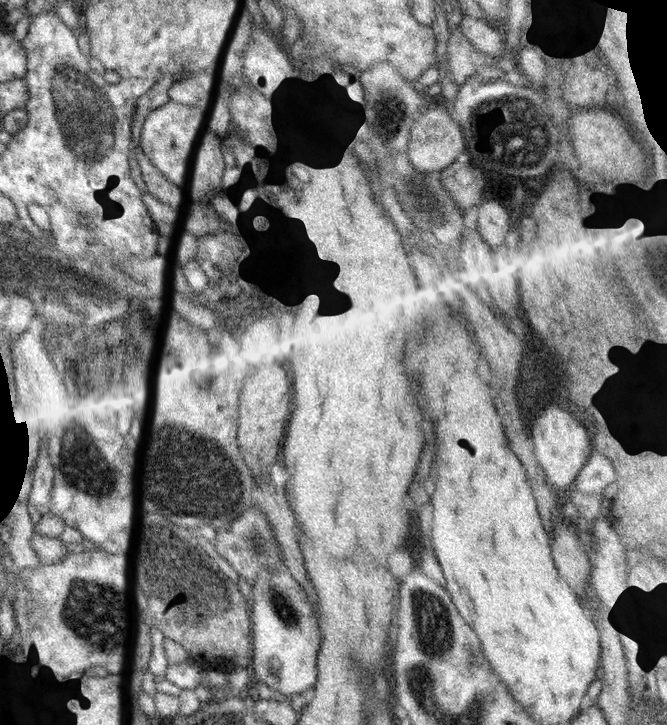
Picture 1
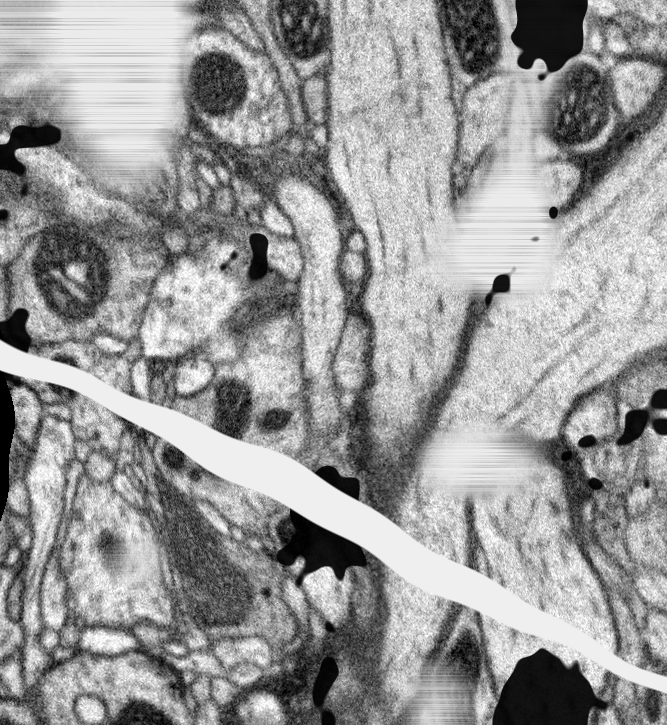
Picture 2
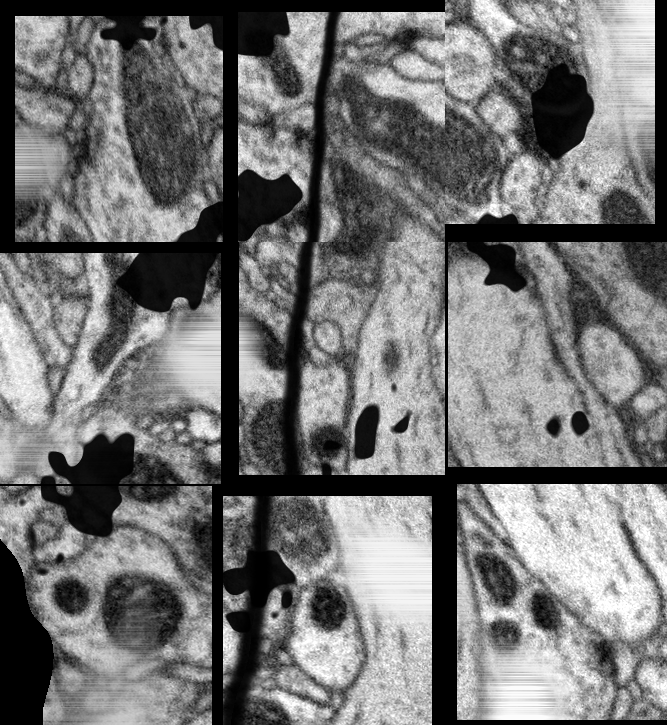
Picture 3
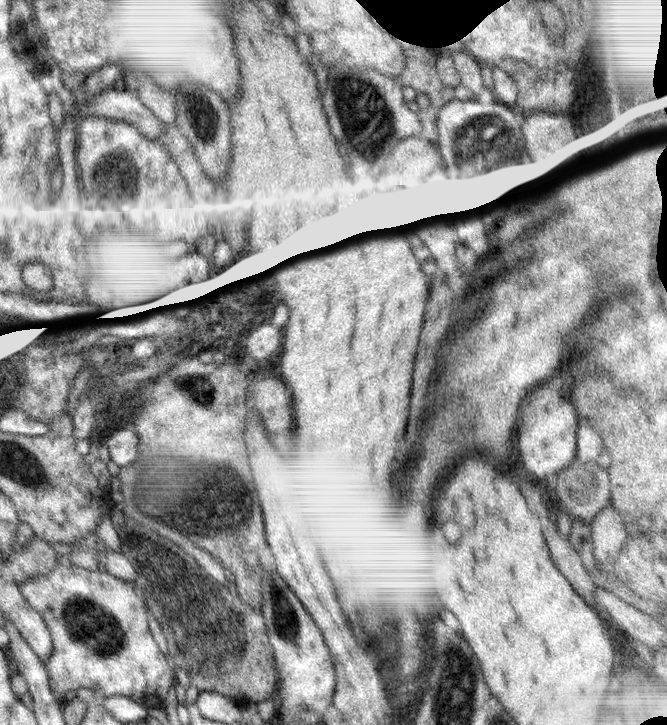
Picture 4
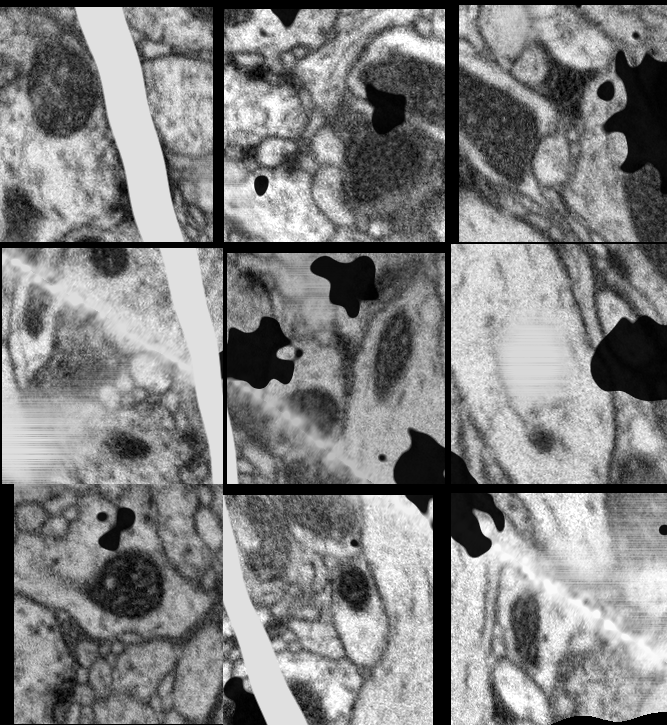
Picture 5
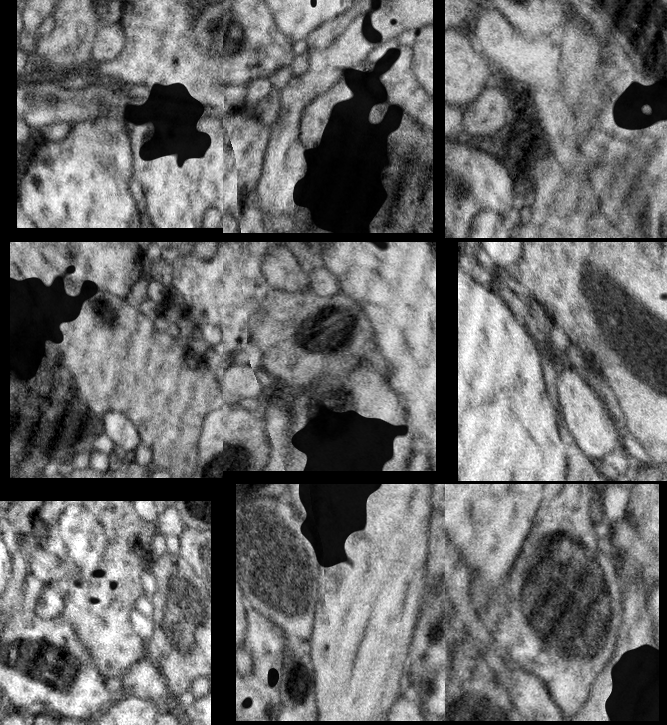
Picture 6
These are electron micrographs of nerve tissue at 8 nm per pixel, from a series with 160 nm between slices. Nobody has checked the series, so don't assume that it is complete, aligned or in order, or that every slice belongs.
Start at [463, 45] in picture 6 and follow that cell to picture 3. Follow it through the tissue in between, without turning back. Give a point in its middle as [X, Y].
[467, 72]

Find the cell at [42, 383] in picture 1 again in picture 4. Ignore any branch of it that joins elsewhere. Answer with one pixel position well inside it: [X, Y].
[15, 421]

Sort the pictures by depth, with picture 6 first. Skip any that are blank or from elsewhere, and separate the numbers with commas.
6, 5, 3, 1, 4, 2

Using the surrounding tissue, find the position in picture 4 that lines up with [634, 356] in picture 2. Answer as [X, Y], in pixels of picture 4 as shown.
[590, 350]

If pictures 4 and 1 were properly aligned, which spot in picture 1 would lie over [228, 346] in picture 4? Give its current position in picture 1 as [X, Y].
[232, 329]

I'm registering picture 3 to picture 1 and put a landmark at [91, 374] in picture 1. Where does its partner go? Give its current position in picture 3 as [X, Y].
[143, 378]

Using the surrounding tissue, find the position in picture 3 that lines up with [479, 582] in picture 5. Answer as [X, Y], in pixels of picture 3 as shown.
[469, 609]

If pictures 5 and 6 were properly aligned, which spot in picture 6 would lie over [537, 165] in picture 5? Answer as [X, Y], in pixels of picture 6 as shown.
[482, 231]

